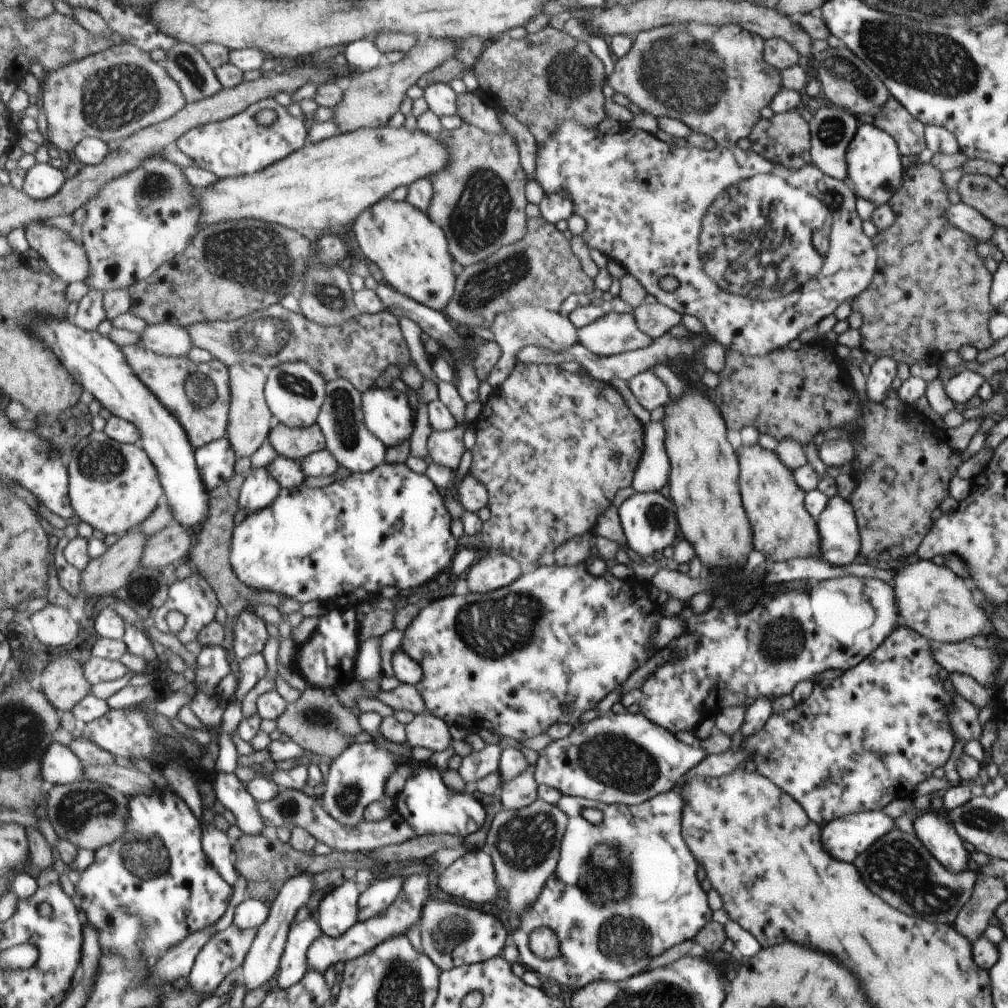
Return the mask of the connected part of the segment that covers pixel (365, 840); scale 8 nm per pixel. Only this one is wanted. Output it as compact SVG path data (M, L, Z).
M281 789L281 794L269 802L260 803L261 816L265 816L265 824L271 828L287 828L292 830L295 826L301 826L303 830L309 830L313 838L317 838L335 850L341 852L371 852L384 846L401 844L411 838L415 838L415 832L409 828L409 824L397 814L391 812L387 818L379 822L359 822L355 826L345 826L337 822L321 803L321 799L315 798L308 792L301 792L295 789Z

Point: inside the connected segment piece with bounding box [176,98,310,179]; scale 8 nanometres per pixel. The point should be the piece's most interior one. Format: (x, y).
(238, 146)

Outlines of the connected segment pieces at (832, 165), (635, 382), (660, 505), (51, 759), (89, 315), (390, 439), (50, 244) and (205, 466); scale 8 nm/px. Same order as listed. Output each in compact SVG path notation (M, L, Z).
M820 104L807 124L812 136L810 140L810 162L815 164L822 173L825 173L825 176L841 181L845 180L845 176L847 176L845 150L847 150L849 140L853 139L853 134L856 134L857 122L855 122L855 118L849 116L849 112L839 108L839 106Z
M652 370L635 374L627 381L627 386L639 406L647 412L664 406L669 399L665 384L653 374Z
M657 492L635 493L617 507L618 519L625 537L626 548L630 548L643 557L649 559L649 554L663 550L675 540L675 508L667 498Z
M54 742L45 754L41 774L49 787L85 779L85 764L69 745Z
M89 288L89 292L80 300L74 316L74 323L79 328L96 331L101 322L108 319L105 312L105 293L104 290Z
M371 385L360 397L363 426L369 430L369 434L373 434L386 447L405 443L405 438L411 434L411 410L407 408L405 394L391 387L379 388Z
M38 221L28 226L25 236L29 247L36 250L50 270L66 283L85 283L89 278L91 267L87 250L83 243L77 244L69 232Z
M228 435L196 450L197 464L203 482L210 492L217 490L221 484L236 475L237 457Z

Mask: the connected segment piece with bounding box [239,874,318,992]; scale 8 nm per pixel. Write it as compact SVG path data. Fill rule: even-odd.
M299 874L299 876L288 879L282 885L280 893L272 903L271 916L261 928L258 928L258 935L245 959L242 970L239 972L246 992L265 986L265 984L274 983L287 946L287 938L289 938L289 932L291 932L291 926L295 922L295 914L299 912L301 906L307 904L311 894L318 892L313 888L313 878L315 878L315 874Z

